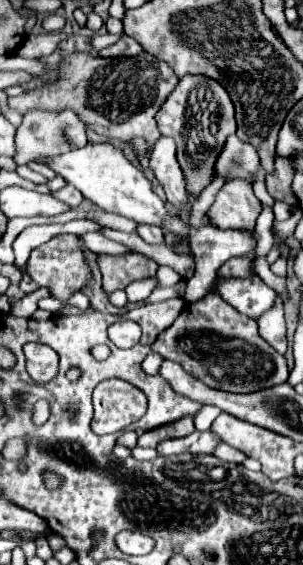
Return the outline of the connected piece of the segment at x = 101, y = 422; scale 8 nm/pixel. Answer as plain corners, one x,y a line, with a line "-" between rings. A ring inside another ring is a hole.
106,380
94,388
94,420
96,434
120,432
146,412
146,398
142,390
132,388
130,382

